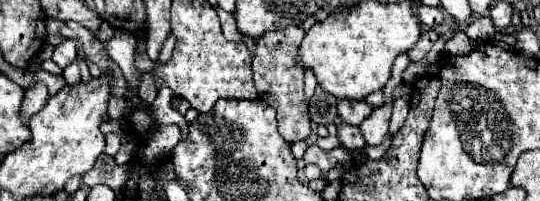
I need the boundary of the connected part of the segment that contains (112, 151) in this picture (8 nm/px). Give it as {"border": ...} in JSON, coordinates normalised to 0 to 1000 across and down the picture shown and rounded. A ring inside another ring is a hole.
{"border":[[[193,667],[196,687],[196,736],[193,736],[193,766],[200,776],[215,776],[215,756],[222,746],[226,726],[226,687],[219,667]]]}

